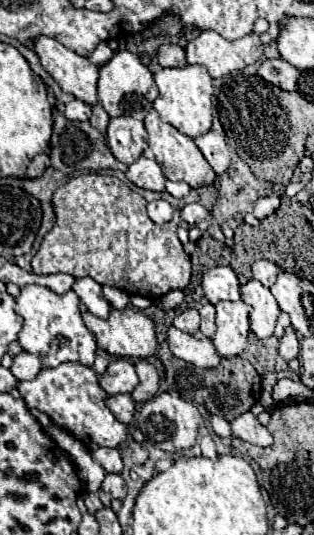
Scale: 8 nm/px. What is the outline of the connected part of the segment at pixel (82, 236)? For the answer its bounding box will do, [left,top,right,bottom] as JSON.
[31,175,191,299]

